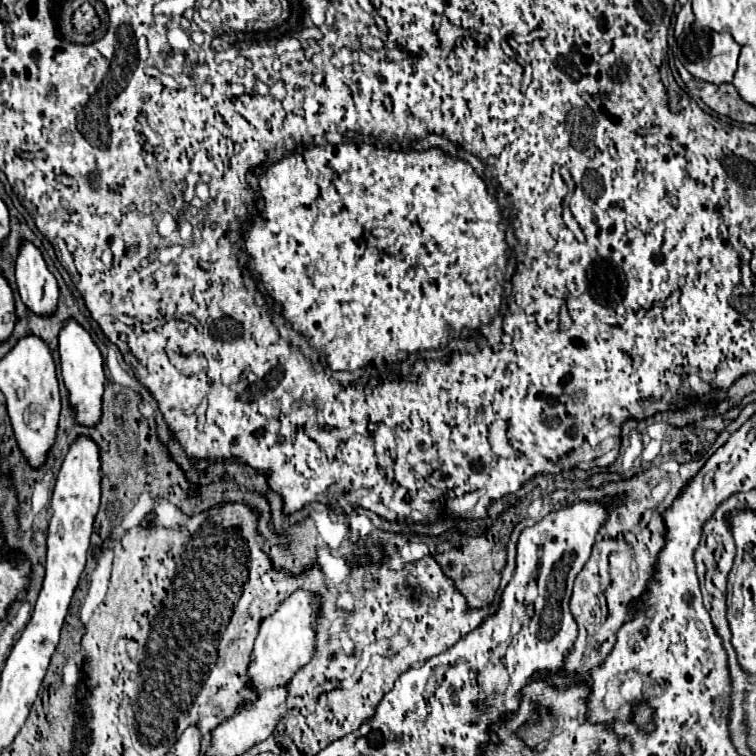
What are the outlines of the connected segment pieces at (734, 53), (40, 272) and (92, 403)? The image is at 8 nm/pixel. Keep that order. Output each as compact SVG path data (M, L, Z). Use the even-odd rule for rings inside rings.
M693 24L691 28L687 28L679 36L677 46L681 50L679 60L691 72L691 76L695 76L699 80L705 80L705 82L711 82L711 84L725 84L725 82L733 80L733 74L737 70L737 58L739 58L741 46L733 40L731 34L727 34L727 32L723 32L723 34L705 32L701 26Z
M23 240L19 246L15 274L17 288L25 306L31 312L43 312L43 316L49 316L55 310L59 298L57 280L49 272L39 248L29 240Z
M67 318L65 326L59 332L59 354L61 354L61 376L69 390L69 400L71 400L71 406L75 408L77 420L85 426L97 424L101 416L101 396L103 396L103 384L105 384L103 356L97 344L93 342L91 334L75 318Z

